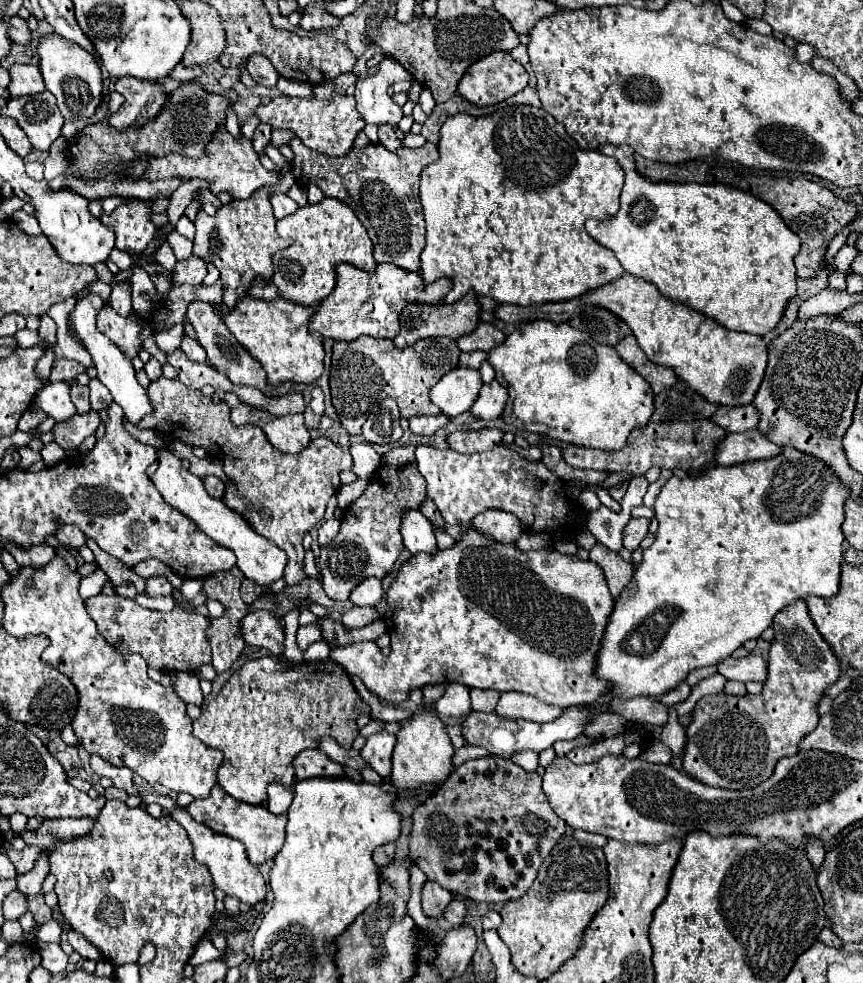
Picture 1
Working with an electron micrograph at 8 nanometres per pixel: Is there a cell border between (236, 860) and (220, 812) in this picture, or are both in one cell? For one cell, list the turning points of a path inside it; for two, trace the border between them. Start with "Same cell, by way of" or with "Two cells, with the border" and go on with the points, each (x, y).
Two cells, with the border (204, 825), (217, 833), (222, 833), (223, 835), (235, 838), (237, 841), (241, 841), (245, 846), (249, 861), (255, 865)

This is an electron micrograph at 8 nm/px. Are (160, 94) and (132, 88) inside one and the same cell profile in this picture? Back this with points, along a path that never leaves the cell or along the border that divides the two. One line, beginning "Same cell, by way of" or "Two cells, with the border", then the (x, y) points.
Same cell, by way of (147, 88)

